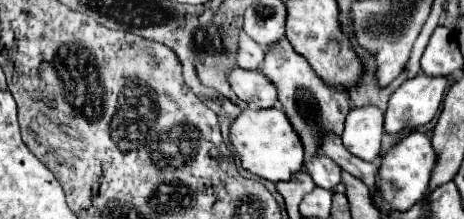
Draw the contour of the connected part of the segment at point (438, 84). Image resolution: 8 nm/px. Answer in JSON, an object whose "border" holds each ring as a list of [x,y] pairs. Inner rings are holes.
{"border":[[[418,73],[412,79],[406,79],[390,97],[388,109],[384,113],[384,131],[386,133],[400,133],[402,129],[414,129],[418,125],[426,125],[436,115],[442,95],[446,89],[446,77],[428,77]]]}

